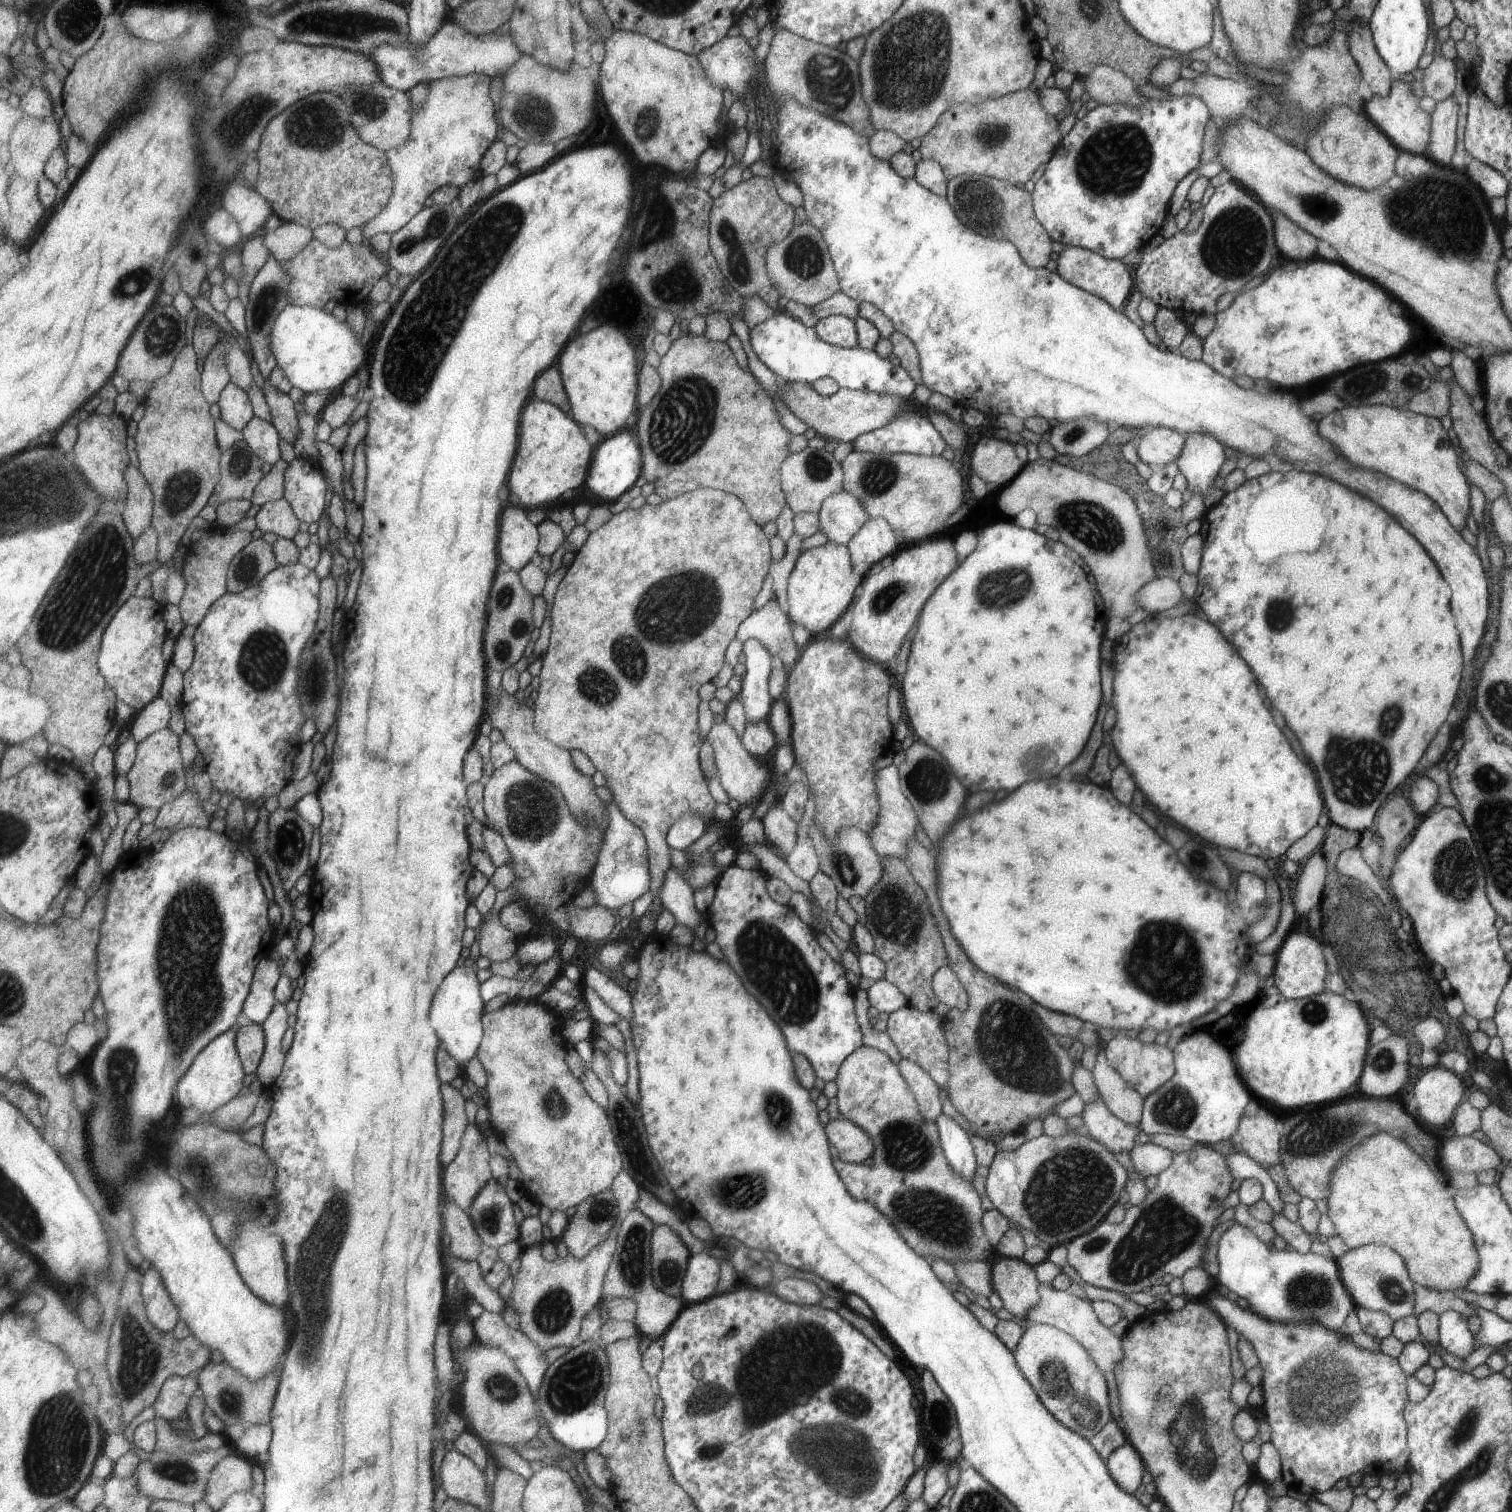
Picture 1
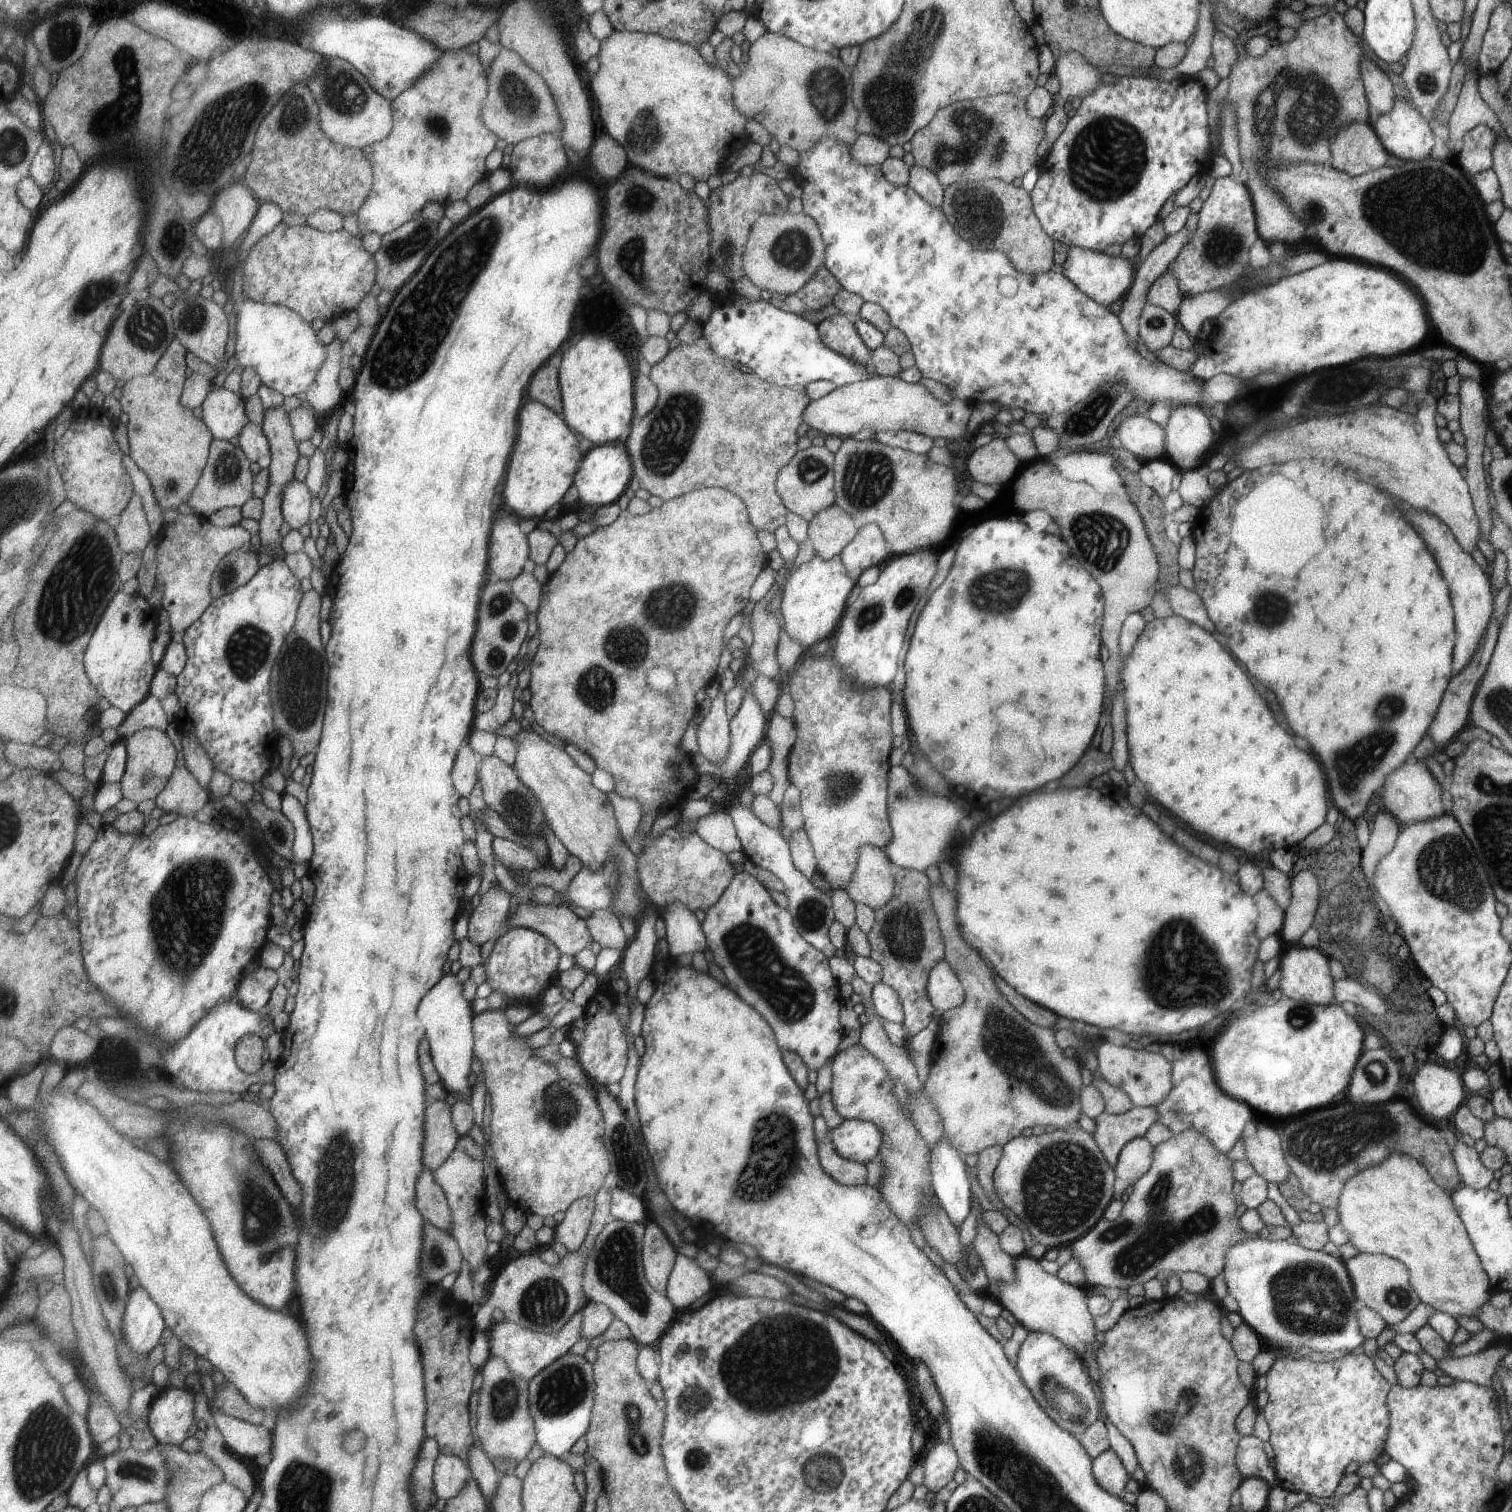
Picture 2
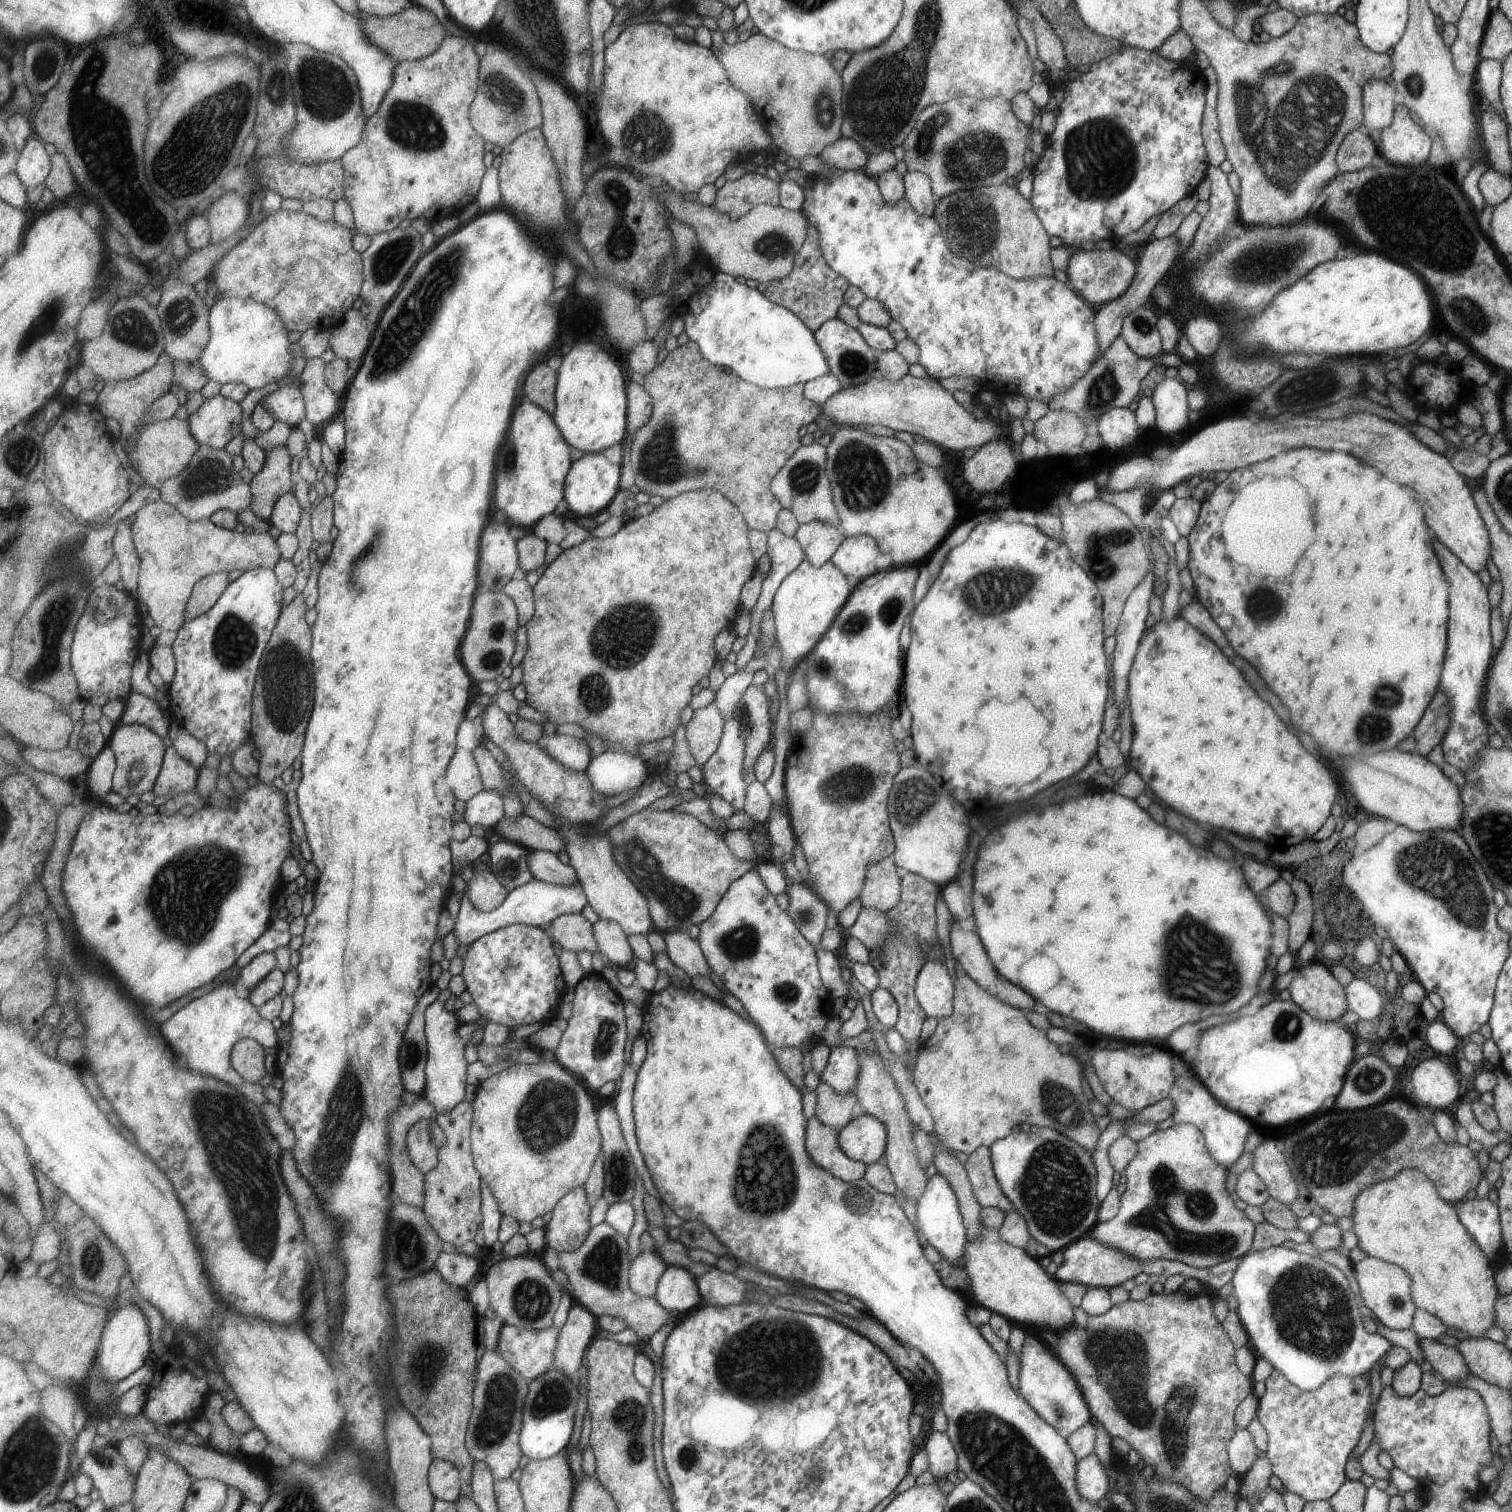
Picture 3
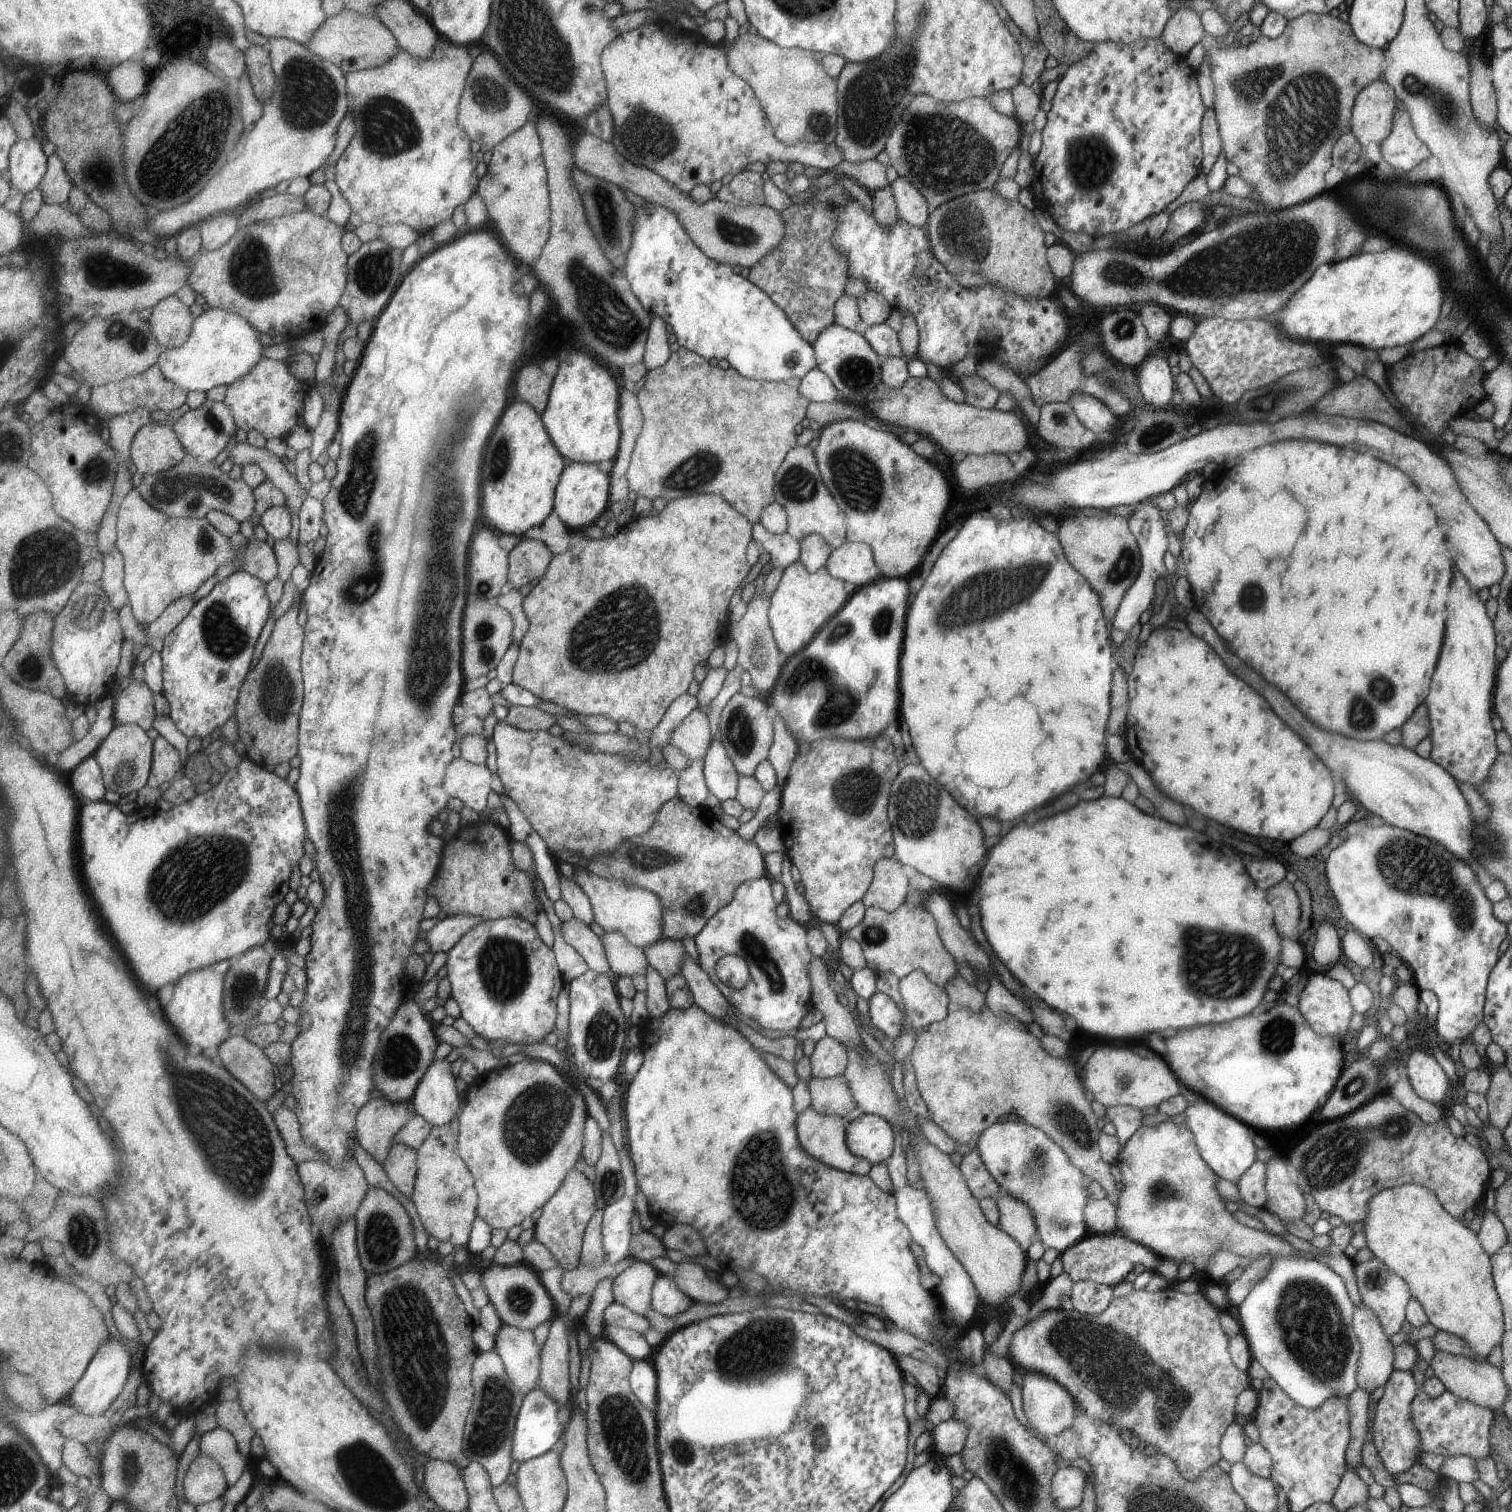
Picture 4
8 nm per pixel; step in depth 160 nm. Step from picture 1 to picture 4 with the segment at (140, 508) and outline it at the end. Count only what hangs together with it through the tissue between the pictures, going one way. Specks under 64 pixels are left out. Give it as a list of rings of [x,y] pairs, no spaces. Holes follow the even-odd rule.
[[[113,547],[105,556],[104,573],[101,586],[112,600],[113,608],[121,610],[128,604],[128,592],[124,585],[126,577],[126,560],[117,547]]]

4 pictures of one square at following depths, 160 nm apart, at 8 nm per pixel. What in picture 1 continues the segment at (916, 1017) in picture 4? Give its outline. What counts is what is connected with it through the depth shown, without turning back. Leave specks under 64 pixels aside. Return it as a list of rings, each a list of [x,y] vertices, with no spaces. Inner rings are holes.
[[[950,966],[937,969],[932,978],[932,989],[936,997],[951,1009],[964,1011],[968,1008],[968,993]]]

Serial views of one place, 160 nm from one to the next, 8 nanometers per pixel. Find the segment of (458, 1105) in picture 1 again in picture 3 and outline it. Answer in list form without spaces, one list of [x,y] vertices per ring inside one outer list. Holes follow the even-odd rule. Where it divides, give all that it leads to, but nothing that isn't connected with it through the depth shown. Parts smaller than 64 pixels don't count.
[[[419,1120],[417,1124],[411,1126],[408,1131],[407,1148],[409,1148],[409,1156],[417,1170],[428,1173],[433,1167],[439,1164],[439,1147],[433,1146],[431,1138],[431,1122],[434,1120]]]

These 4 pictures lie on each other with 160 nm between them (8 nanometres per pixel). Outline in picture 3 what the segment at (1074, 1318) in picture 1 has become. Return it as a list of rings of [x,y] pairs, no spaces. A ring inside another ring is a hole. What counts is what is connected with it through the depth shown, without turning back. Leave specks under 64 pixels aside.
[[[981,1224],[979,1238],[963,1242],[962,1257],[963,1268],[971,1280],[971,1294],[973,1294],[978,1306],[1005,1317],[1011,1323],[1013,1321],[1019,1322],[1025,1326],[1032,1326],[1036,1330],[1044,1327],[1055,1332],[1073,1324],[1073,1307],[1069,1304],[1069,1300],[1063,1296],[1063,1292],[1059,1290],[1059,1284],[1053,1276],[1046,1274],[1036,1259],[1030,1258],[1023,1249],[1011,1246],[1011,1244],[1001,1240],[998,1230],[995,1228],[987,1228]]]

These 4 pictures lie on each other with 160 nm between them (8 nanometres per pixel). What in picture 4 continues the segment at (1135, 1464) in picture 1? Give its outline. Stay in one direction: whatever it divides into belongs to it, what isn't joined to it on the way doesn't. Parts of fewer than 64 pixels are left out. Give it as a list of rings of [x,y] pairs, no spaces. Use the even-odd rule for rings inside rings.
[[[1064,1467],[1052,1476],[1050,1493],[1059,1511],[1076,1507],[1083,1496],[1083,1486],[1087,1475],[1077,1467]]]

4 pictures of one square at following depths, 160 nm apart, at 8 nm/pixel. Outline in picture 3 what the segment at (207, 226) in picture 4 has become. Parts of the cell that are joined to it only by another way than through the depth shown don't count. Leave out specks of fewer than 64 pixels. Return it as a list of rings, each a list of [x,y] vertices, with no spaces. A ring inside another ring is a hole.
[[[229,191],[210,206],[206,215],[211,226],[210,243],[225,244],[247,222],[249,202],[239,192]]]

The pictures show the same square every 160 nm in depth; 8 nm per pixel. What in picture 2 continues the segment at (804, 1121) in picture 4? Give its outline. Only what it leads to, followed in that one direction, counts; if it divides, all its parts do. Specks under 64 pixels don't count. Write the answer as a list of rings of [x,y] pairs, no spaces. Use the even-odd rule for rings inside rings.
[[[821,1115],[813,1119],[813,1126],[816,1131],[816,1151],[823,1169],[841,1185],[865,1185],[864,1163],[847,1160],[838,1154],[829,1141],[829,1128]]]

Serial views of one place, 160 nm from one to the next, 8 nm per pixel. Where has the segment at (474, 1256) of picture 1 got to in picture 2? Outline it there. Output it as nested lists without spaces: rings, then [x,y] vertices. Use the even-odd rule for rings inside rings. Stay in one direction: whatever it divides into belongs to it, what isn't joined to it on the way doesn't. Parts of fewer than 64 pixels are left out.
[[[425,1167],[417,1186],[417,1208],[427,1221],[440,1229],[452,1232],[453,1213],[443,1187],[436,1181],[434,1171]]]

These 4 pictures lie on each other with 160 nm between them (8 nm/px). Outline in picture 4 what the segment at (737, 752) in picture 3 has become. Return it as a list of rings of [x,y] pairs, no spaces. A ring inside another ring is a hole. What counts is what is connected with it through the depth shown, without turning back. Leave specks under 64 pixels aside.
[[[721,739],[713,740],[705,759],[704,773],[710,791],[721,802],[737,799],[741,774]]]

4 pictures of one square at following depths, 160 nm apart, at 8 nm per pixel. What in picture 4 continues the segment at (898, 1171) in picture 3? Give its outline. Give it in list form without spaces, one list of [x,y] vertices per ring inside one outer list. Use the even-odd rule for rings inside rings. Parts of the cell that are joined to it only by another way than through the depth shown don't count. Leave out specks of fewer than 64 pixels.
[[[820,957],[810,960],[808,977],[812,986],[812,1010],[821,1012],[826,1035],[842,1045],[861,1047],[863,1043],[857,1033],[856,1021],[853,1015],[837,1001],[836,994],[829,986],[830,976]]]

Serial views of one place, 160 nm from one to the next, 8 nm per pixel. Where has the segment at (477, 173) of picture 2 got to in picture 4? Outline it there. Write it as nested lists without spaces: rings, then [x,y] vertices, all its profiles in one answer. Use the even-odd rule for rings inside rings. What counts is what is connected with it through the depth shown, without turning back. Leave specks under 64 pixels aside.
[[[441,37],[432,57],[422,59],[407,51],[401,51],[393,60],[380,67],[371,67],[360,71],[353,71],[346,74],[348,86],[348,103],[355,122],[357,132],[351,139],[347,150],[341,155],[335,166],[335,181],[340,186],[345,198],[352,204],[352,215],[350,216],[349,226],[351,229],[359,228],[361,225],[373,222],[391,222],[409,224],[422,234],[433,231],[437,225],[443,221],[453,218],[453,212],[459,204],[466,202],[478,190],[478,164],[475,155],[471,155],[472,138],[459,122],[460,102],[464,93],[464,86],[468,81],[469,73],[476,60],[469,54],[469,48],[455,44],[445,37]]]

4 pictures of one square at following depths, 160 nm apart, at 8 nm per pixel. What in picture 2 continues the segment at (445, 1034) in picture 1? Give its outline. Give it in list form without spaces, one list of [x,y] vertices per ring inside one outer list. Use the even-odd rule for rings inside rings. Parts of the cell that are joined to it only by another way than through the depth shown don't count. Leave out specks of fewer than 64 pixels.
[[[447,973],[445,978],[438,982],[425,1002],[421,1002],[421,1022],[427,1026],[427,1036],[432,1046],[432,1055],[435,1066],[441,1073],[442,1081],[447,1092],[455,1094],[457,1098],[471,1100],[472,1085],[469,1084],[471,1064],[473,1064],[474,1046],[474,1016],[471,1001],[463,996],[463,983],[455,974]]]

